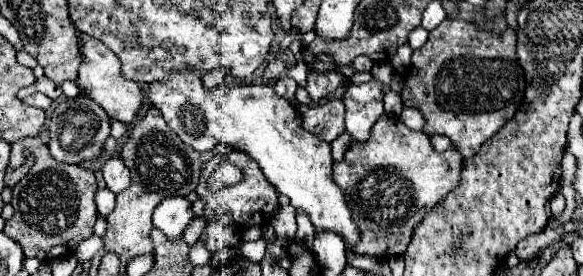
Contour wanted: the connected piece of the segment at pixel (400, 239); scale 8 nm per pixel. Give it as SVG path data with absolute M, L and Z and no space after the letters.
M381 116L371 128L369 140L351 142L343 160L333 164L335 182L345 192L353 220L361 228L361 244L355 252L379 260L401 256L415 224L457 186L459 174L461 156L453 152L453 146L439 154L423 132L409 130L399 118Z

